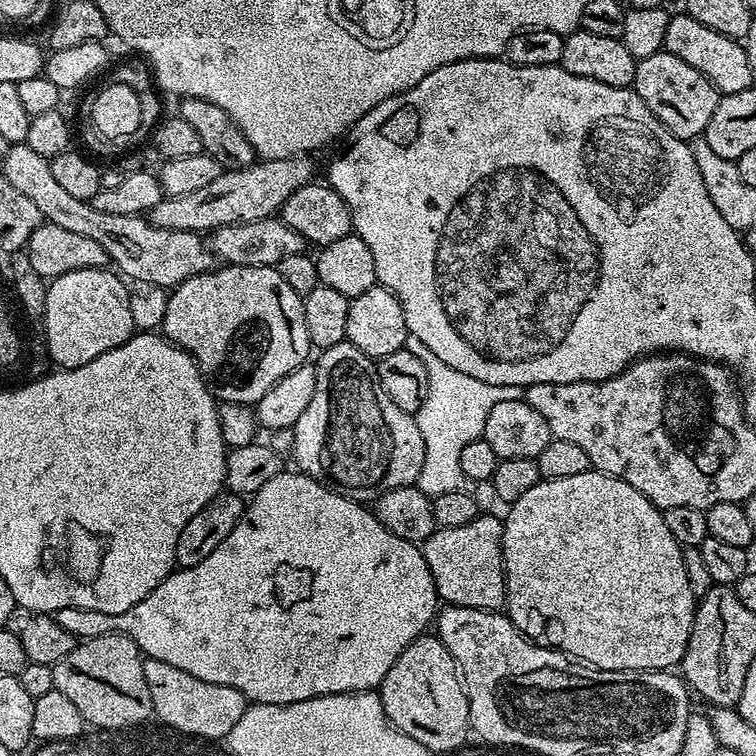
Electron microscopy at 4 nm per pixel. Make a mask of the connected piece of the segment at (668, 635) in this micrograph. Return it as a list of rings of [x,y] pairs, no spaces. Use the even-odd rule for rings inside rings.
[[[589,470],[574,474],[571,478],[541,480],[539,484],[526,490],[526,494],[518,498],[518,502],[511,504],[507,512],[508,517],[505,515],[502,520],[506,614],[523,636],[544,648],[555,648],[577,661],[607,672],[663,672],[675,669],[683,661],[696,617],[698,597],[691,592],[686,566],[683,564],[684,549],[678,542],[674,542],[674,534],[670,534],[666,526],[663,511],[655,508],[641,492],[634,490],[634,486],[630,486],[625,480],[608,476],[605,472]]]

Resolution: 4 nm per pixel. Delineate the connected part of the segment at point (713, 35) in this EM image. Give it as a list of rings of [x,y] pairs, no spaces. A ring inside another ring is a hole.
[[[686,14],[679,15],[673,15],[668,21],[663,51],[674,54],[674,58],[682,58],[682,62],[694,66],[698,74],[706,77],[717,92],[725,96],[753,87],[754,74],[750,70],[748,49],[741,41],[726,38],[726,34],[718,34],[718,30],[710,30],[710,26],[702,26],[702,22],[697,22]]]

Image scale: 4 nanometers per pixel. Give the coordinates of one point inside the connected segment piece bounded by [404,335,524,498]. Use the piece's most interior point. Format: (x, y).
(454, 414)

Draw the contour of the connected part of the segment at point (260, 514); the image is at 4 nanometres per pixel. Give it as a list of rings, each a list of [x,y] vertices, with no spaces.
[[[281,470],[274,478],[270,478],[270,482],[266,482],[266,486],[262,486],[262,490],[258,490],[250,497],[238,526],[234,526],[234,530],[226,534],[226,539],[218,546],[214,546],[214,550],[210,550],[210,554],[206,554],[206,558],[202,558],[198,566],[176,568],[157,588],[150,590],[150,594],[146,594],[146,598],[142,598],[138,606],[130,606],[130,610],[117,616],[66,606],[54,614],[58,626],[70,630],[70,634],[75,636],[77,641],[105,636],[107,632],[121,632],[123,636],[129,636],[136,643],[145,657],[176,666],[204,683],[233,687],[240,691],[248,702],[254,704],[293,704],[319,696],[333,696],[343,692],[371,692],[379,689],[390,666],[398,662],[398,654],[402,654],[402,650],[406,650],[410,642],[425,635],[427,628],[424,627],[427,624],[429,627],[433,623],[438,611],[438,597],[430,566],[426,566],[421,545],[406,542],[406,538],[398,538],[398,534],[390,534],[390,530],[386,530],[386,526],[378,522],[371,507],[365,506],[359,500],[352,500],[348,496],[333,492],[299,470],[291,471]]]

